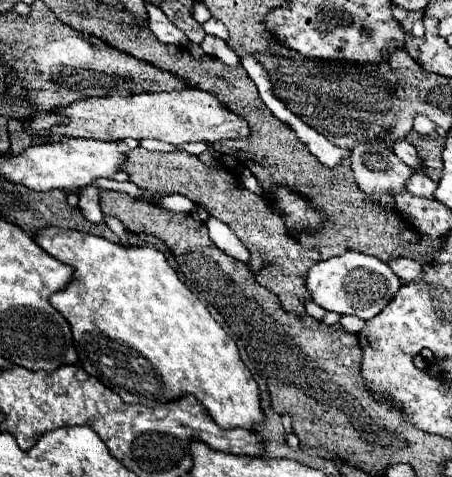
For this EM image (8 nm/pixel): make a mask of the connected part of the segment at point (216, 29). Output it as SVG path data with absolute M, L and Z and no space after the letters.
M210 19L204 23L204 31L206 35L214 35L214 37L220 37L220 39L227 41L229 38L229 33L224 23L220 23L218 19Z

